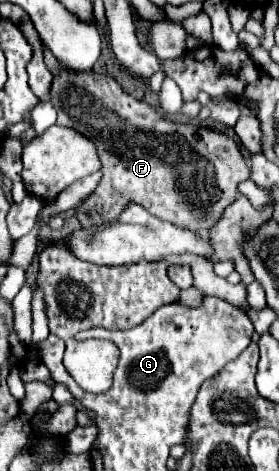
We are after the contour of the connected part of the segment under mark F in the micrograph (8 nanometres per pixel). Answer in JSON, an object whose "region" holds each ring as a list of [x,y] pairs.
{"region":[[[45,46],[43,56],[45,66],[53,74],[49,102],[57,110],[57,126],[75,128],[77,132],[83,132],[87,138],[91,138],[99,150],[103,166],[101,186],[97,186],[97,190],[81,206],[77,206],[77,218],[83,228],[115,222],[129,202],[141,204],[153,216],[199,234],[209,230],[221,218],[223,210],[235,200],[237,184],[249,178],[247,160],[233,136],[205,126],[197,128],[193,134],[193,126],[169,122],[151,104],[139,102],[133,96],[129,96],[113,76],[99,74],[95,70],[67,70],[63,68],[63,64],[59,64],[55,56],[51,56],[51,50],[47,50]]]}

